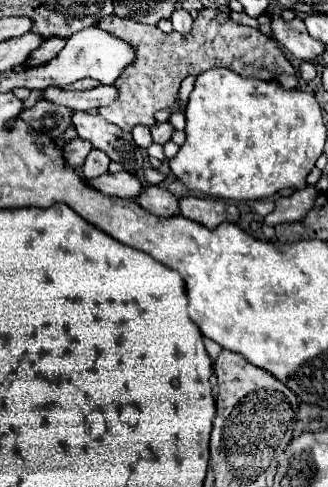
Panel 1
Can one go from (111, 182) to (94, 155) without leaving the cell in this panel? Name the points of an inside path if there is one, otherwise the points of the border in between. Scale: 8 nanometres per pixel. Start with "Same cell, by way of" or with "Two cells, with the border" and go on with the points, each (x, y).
Two cells, with the border (83, 177), (93, 179), (96, 177), (100, 177), (100, 175), (105, 175), (107, 172), (109, 172)

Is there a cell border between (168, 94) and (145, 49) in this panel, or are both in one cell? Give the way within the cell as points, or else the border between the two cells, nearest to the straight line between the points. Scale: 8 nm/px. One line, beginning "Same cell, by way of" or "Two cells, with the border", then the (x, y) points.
Same cell, by way of (158, 72)

